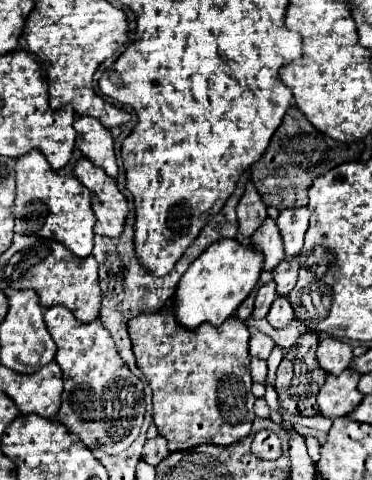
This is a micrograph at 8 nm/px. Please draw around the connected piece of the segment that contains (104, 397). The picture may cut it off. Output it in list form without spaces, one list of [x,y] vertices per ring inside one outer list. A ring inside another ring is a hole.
[[[55,305],[55,307],[49,307],[45,311],[45,325],[47,325],[47,331],[51,333],[55,345],[57,345],[57,355],[55,355],[55,361],[57,365],[61,367],[61,373],[63,373],[63,381],[65,381],[65,391],[61,395],[61,407],[59,407],[59,413],[57,413],[57,421],[61,425],[67,427],[69,433],[75,433],[87,449],[103,449],[107,453],[121,453],[125,451],[139,435],[139,429],[143,425],[143,417],[145,417],[145,393],[143,393],[143,383],[129,371],[129,367],[121,361],[115,345],[113,345],[113,339],[109,337],[109,331],[101,325],[99,319],[91,321],[91,323],[77,323],[75,317],[69,313],[69,309],[61,307],[61,305]],[[95,405],[103,405],[103,413],[97,413],[97,415],[103,415],[103,417],[95,417],[95,419],[89,419],[87,417],[87,411],[95,409]]]

